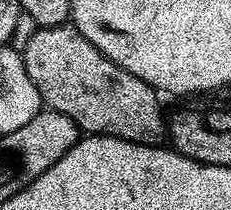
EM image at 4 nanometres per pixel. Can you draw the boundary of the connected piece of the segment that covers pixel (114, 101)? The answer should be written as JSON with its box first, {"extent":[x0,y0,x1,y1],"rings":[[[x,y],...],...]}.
{"extent":[21,23,169,145],"rings":[[[65,23],[61,26],[38,27],[27,42],[21,55],[27,74],[35,84],[41,96],[42,103],[55,111],[63,112],[75,120],[78,129],[85,134],[111,135],[128,142],[147,145],[149,142],[158,142],[162,145],[169,134],[167,118],[163,116],[160,95],[153,86],[147,84],[134,73],[127,72],[123,67],[115,64],[105,54],[101,54],[77,30],[76,26]]]}

